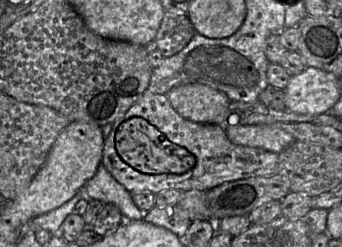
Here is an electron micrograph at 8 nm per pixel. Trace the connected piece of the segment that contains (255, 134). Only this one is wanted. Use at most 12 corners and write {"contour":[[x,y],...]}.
{"contour":[[273,125],[225,129],[230,142],[281,153],[296,140]]}

